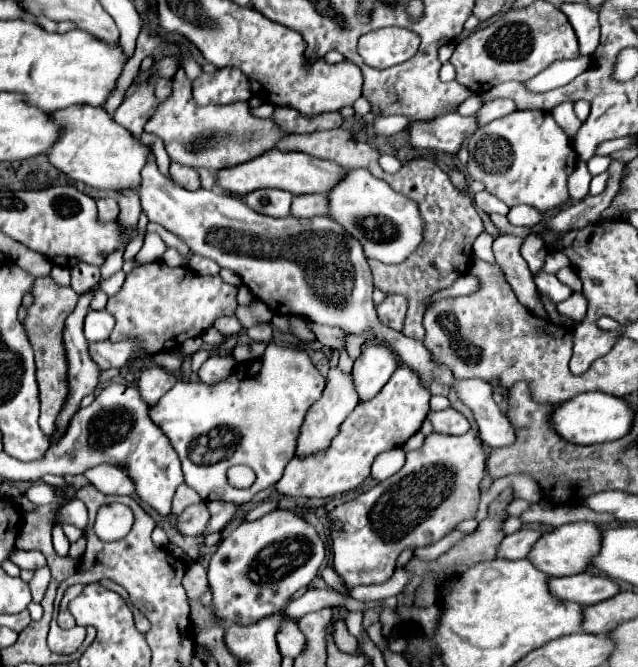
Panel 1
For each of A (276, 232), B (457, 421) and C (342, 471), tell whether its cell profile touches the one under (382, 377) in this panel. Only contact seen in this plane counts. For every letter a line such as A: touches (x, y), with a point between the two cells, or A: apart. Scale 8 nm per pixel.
A: touches (386, 347)
B: apart
C: touches (382, 387)

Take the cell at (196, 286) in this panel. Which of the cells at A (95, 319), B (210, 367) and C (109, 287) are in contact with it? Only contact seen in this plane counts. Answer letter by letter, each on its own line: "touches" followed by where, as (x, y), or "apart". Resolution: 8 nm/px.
A: touches (113, 319)
B: apart
C: touches (121, 287)

